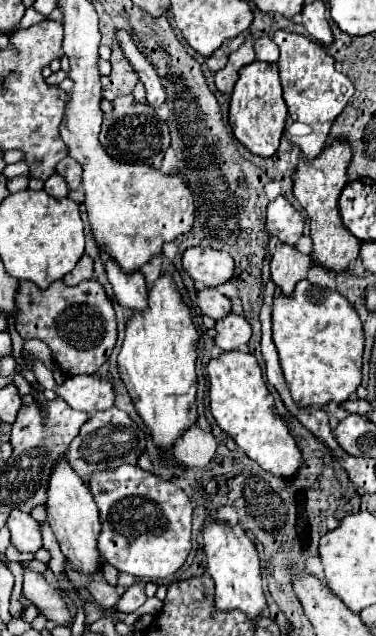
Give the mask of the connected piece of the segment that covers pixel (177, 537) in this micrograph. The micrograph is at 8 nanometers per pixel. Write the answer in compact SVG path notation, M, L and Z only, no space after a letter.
M121 465L113 471L97 471L89 479L89 489L97 501L103 525L99 535L99 551L109 565L143 581L165 579L183 567L191 551L191 513L193 513L189 497L183 493L183 489L179 489L171 481L155 477L151 471L143 471L137 465L135 467Z

